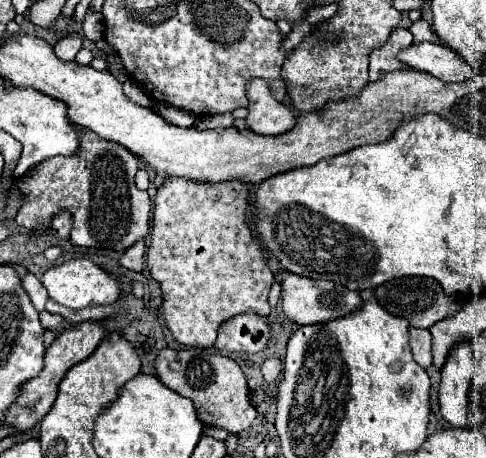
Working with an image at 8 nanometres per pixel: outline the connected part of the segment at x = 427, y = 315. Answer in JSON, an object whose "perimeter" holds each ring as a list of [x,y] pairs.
{"perimeter":[[[416,276],[396,278],[396,280],[390,280],[390,282],[374,288],[372,296],[380,302],[380,306],[384,310],[388,310],[394,316],[406,318],[410,322],[410,326],[414,326],[414,328],[430,328],[438,320],[442,320],[442,318],[446,318],[462,308],[462,302],[454,296],[446,298],[440,284],[432,278],[416,278]]]}

